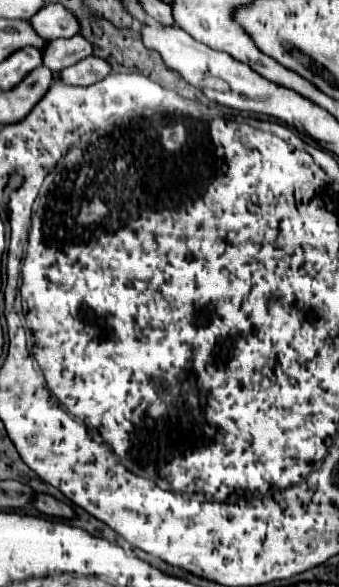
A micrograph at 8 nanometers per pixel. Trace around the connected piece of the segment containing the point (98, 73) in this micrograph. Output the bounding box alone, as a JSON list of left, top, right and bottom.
[60,56,110,86]

